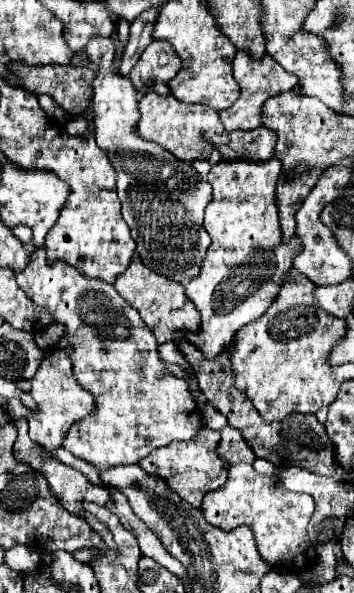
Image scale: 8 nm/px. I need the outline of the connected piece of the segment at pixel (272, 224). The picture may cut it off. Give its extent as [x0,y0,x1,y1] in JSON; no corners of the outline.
[186,156,306,358]

